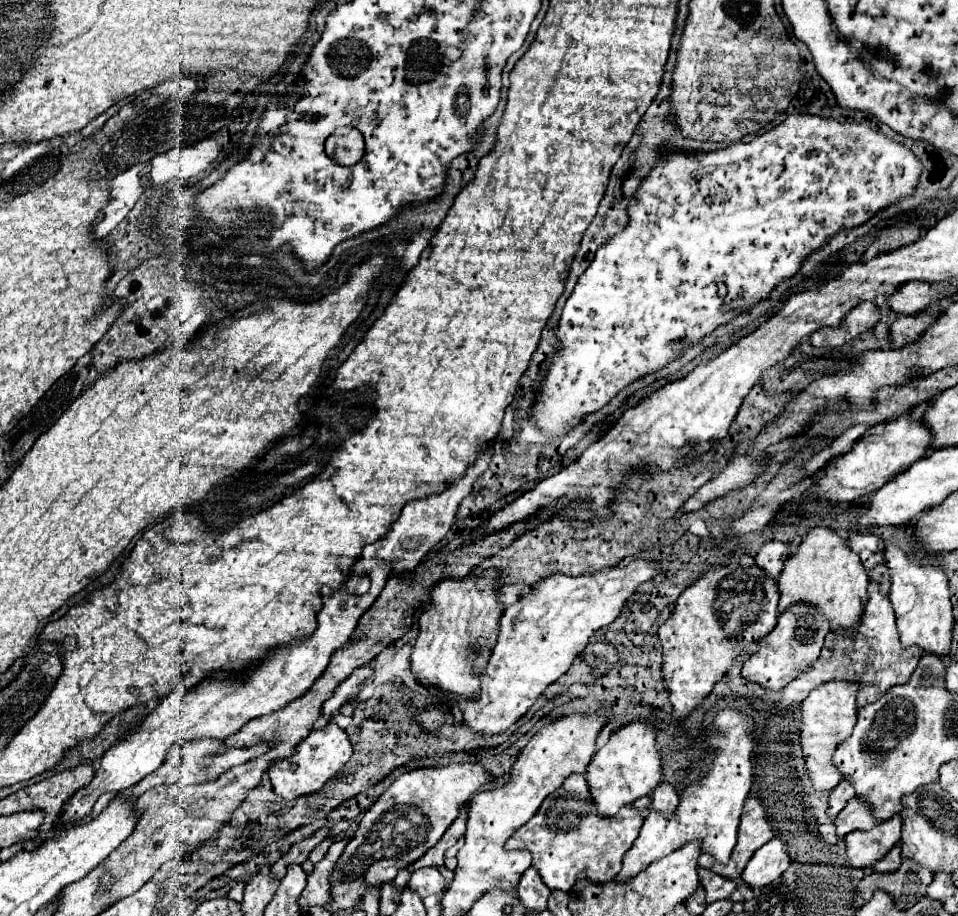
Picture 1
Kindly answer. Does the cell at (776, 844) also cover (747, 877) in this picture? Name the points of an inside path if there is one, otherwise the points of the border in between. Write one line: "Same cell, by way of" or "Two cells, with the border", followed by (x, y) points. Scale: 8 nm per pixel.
Same cell, by way of (760, 858)

